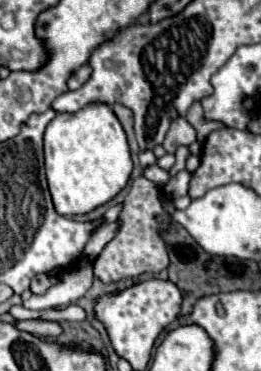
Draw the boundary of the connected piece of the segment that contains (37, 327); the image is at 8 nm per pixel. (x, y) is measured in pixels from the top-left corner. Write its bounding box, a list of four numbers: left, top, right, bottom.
[17,321,63,337]

